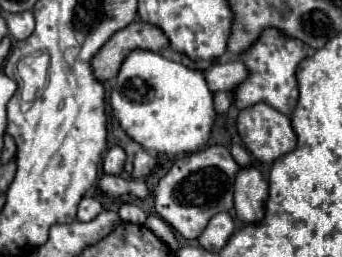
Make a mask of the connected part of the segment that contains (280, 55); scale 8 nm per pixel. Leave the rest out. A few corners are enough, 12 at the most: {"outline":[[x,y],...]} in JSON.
{"outline":[[263,31],[241,55],[249,77],[235,105],[267,103],[295,111],[297,65],[309,55],[299,39]]}

